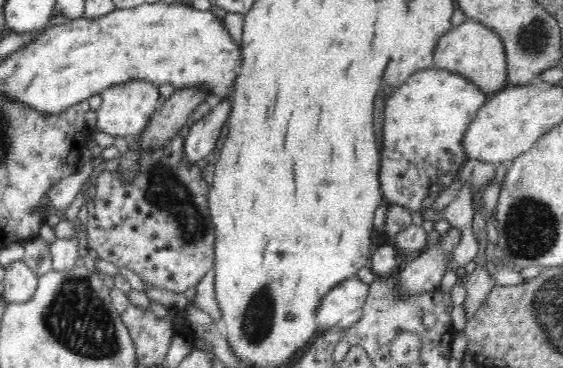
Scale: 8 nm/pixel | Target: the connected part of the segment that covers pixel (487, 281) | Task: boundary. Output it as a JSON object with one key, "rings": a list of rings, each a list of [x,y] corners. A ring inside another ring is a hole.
{"rings":[[[478,266],[463,281],[466,286],[466,298],[464,301],[466,318],[469,320],[475,315],[477,309],[483,303],[483,299],[489,295],[496,285],[490,266]]]}

